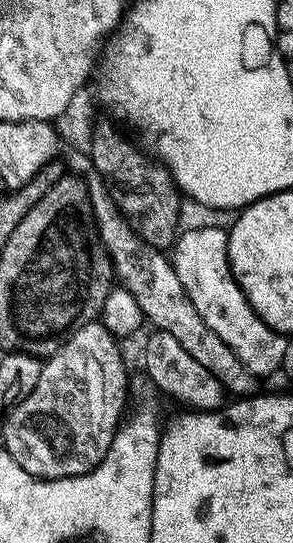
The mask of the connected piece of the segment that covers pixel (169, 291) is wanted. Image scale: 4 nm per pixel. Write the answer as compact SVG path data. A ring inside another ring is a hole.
M72 151L67 159L64 159L67 168L73 174L84 177L86 188L92 201L92 223L98 233L98 239L110 255L110 263L114 267L115 280L132 297L136 297L136 305L140 305L143 316L151 323L151 328L172 333L208 373L212 373L222 382L223 388L230 391L234 397L249 397L259 390L259 380L245 367L236 357L234 350L215 333L211 327L196 313L196 305L188 297L184 285L180 285L180 277L176 277L176 269L169 258L166 259L161 250L157 247L150 247L132 229L132 225L122 215L114 198L109 193L107 184L104 182L101 173L94 170L89 152Z

